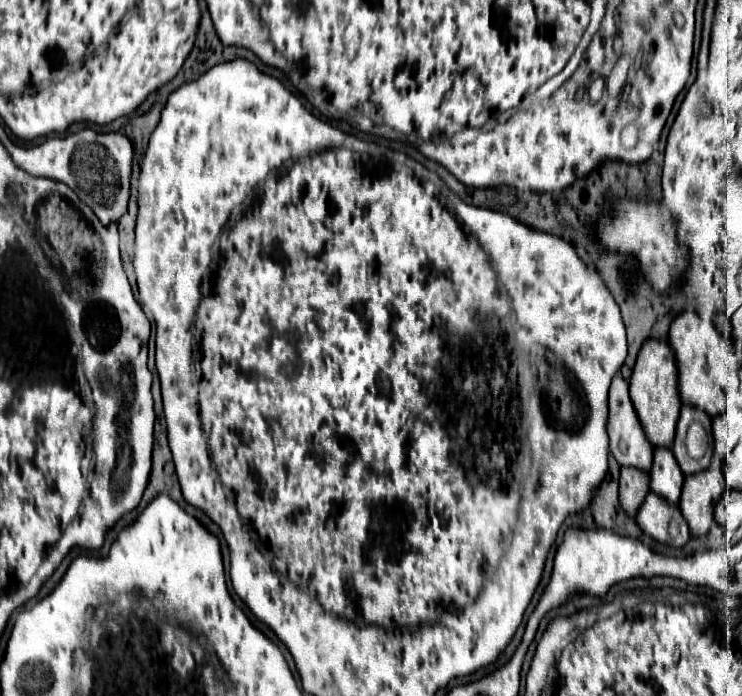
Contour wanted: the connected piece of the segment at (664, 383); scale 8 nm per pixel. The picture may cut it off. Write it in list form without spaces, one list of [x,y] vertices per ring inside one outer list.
[[[649,340],[643,344],[631,376],[631,400],[649,440],[655,446],[671,446],[681,410],[681,394],[675,354],[667,340]]]

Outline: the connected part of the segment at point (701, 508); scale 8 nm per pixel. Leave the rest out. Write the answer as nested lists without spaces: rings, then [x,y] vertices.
[[[707,468],[705,472],[695,472],[693,476],[685,478],[679,504],[689,522],[691,536],[707,534],[715,522],[715,506],[721,502],[725,492],[725,478],[723,470],[719,468]]]

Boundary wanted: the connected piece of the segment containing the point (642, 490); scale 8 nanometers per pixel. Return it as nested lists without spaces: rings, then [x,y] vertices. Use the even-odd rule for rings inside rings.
[[[621,468],[619,500],[629,516],[637,516],[637,510],[641,508],[647,492],[649,492],[649,472],[641,472],[639,468]]]

